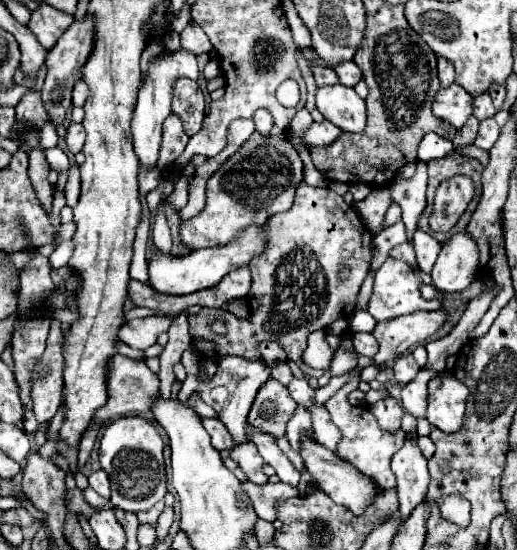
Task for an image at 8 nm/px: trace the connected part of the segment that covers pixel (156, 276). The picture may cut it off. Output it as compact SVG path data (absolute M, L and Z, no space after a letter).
M265 224L263 226L247 226L233 238L233 242L225 246L215 246L215 248L203 248L195 250L187 256L171 256L155 250L151 262L149 262L149 276L151 276L151 286L157 292L163 294L191 294L197 290L203 290L207 286L215 286L221 282L221 278L245 264L251 262L261 250L265 250Z

